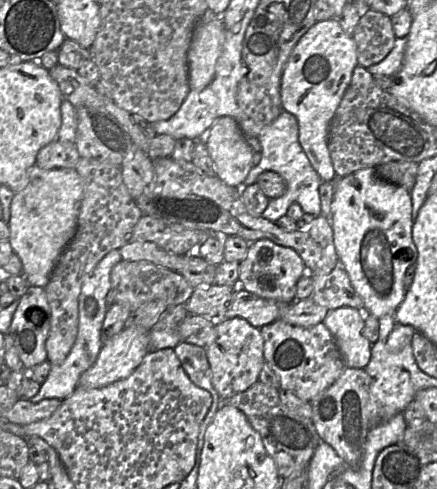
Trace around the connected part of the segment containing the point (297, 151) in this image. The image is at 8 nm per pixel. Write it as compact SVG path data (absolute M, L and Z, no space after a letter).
M282 111L271 124L265 126L259 133L257 139L261 145L262 157L259 164L249 171L243 182L245 187L256 183L259 175L265 171L276 172L286 181L287 190L285 194L279 198L270 199L267 208L262 213L263 218L272 222L286 215L288 208L294 202L300 204L304 213L309 213L316 217L321 215L319 186L323 180L312 167L298 136L297 118L287 111Z

